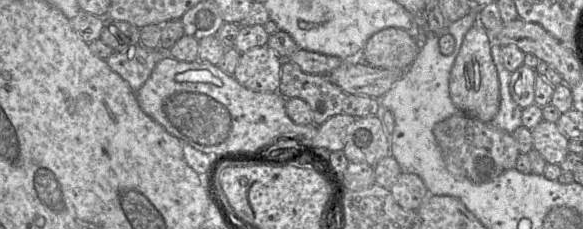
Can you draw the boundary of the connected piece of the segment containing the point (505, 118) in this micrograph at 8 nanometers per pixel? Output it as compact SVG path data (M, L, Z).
M493 43L491 47L491 55L496 66L500 86L500 105L499 111L495 118L490 122L499 129L512 134L522 125L522 109L513 100L510 90L511 72L503 65L501 59L501 45Z

